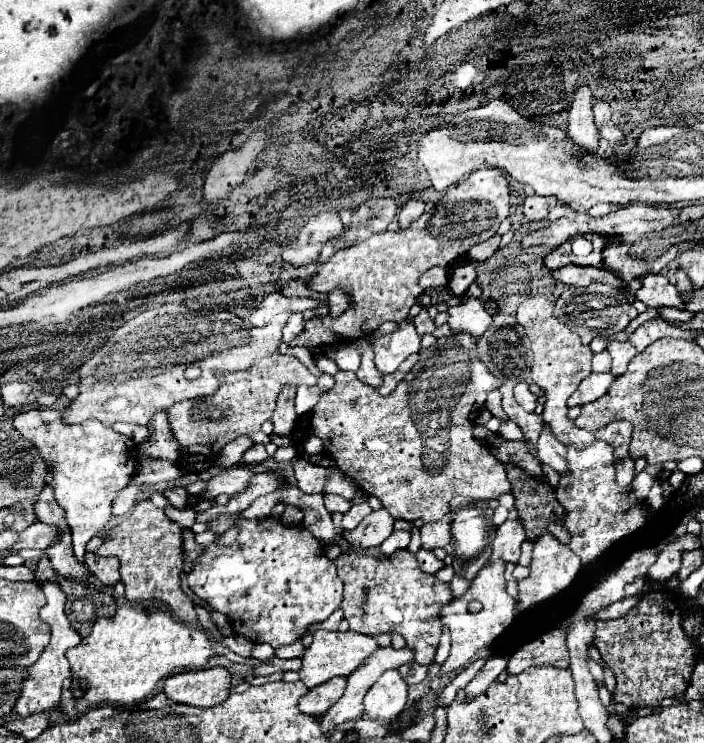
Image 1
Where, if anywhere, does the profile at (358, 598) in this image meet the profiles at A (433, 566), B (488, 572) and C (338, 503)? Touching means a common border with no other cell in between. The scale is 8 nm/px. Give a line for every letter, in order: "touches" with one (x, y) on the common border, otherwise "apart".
A: touches (420, 567)
B: touches (439, 612)
C: apart

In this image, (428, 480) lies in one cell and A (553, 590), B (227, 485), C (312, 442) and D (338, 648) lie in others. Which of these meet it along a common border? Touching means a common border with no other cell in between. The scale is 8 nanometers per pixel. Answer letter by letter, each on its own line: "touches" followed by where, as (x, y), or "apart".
A: apart
B: apart
C: touches (319, 439)
D: apart

